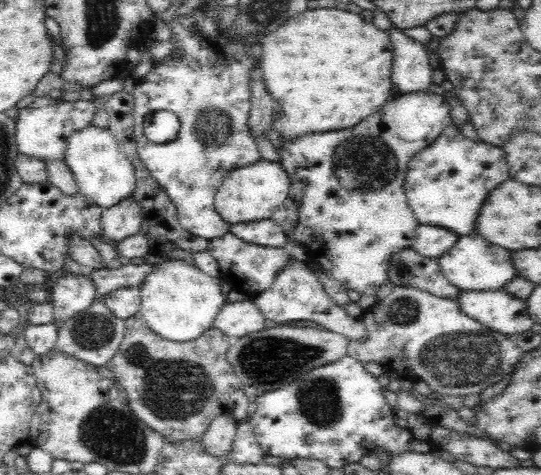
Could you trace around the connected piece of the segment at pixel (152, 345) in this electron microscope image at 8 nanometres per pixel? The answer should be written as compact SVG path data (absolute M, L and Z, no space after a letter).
M136 312L132 317L125 320L125 336L122 340L119 350L112 356L110 361L106 362L106 367L115 375L120 385L124 388L124 391L128 395L128 401L130 401L130 409L134 411L134 415L141 419L146 425L149 425L152 429L161 433L166 442L176 443L180 441L198 441L202 440L202 435L212 420L218 417L221 413L228 412L227 402L231 393L240 390L242 387L242 382L237 378L233 365L225 358L225 353L227 349L232 345L232 337L227 336L216 329L214 326L206 329L206 331L198 337L198 339L193 339L192 341L170 341L168 339L162 339L159 335L156 335L149 327L148 324L142 319L140 312Z

